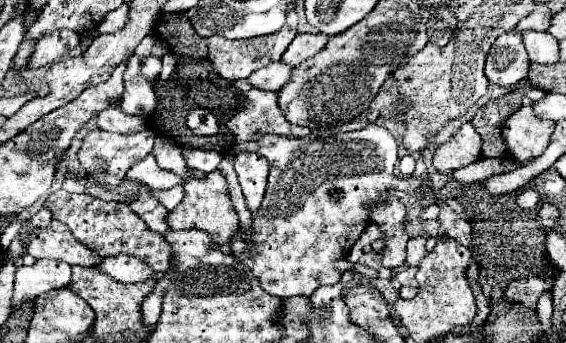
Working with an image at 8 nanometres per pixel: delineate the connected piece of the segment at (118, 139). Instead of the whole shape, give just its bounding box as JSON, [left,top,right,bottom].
[79,130,155,188]

